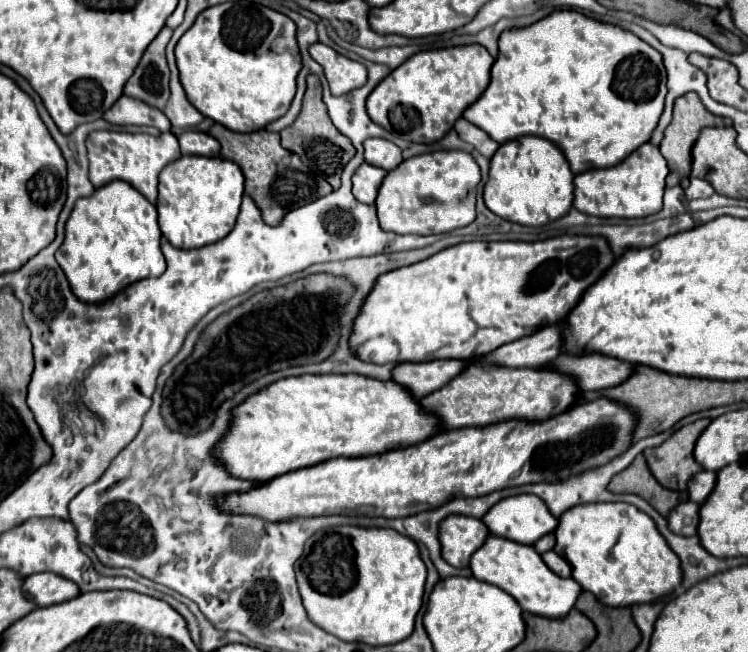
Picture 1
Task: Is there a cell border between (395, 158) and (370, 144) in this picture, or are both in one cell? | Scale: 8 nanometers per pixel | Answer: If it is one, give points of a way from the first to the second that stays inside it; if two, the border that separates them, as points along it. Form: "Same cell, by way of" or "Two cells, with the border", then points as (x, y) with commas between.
Same cell, by way of (392, 151)

